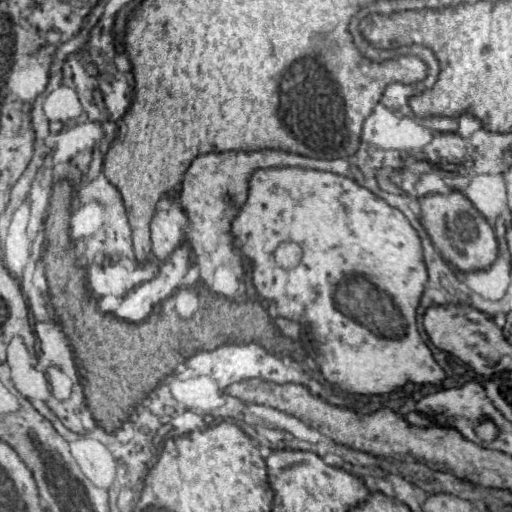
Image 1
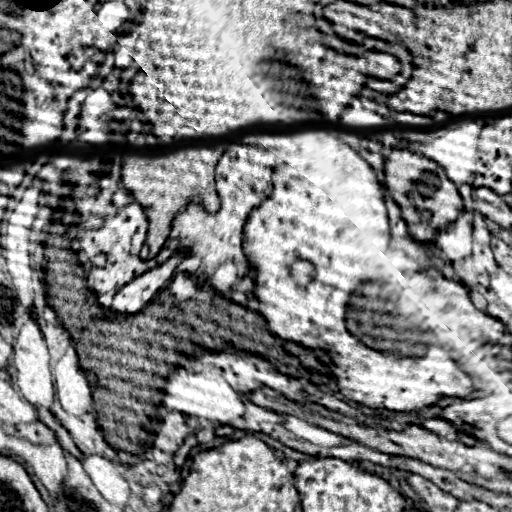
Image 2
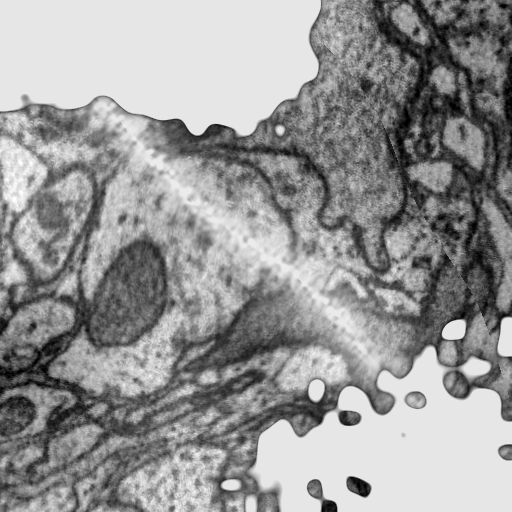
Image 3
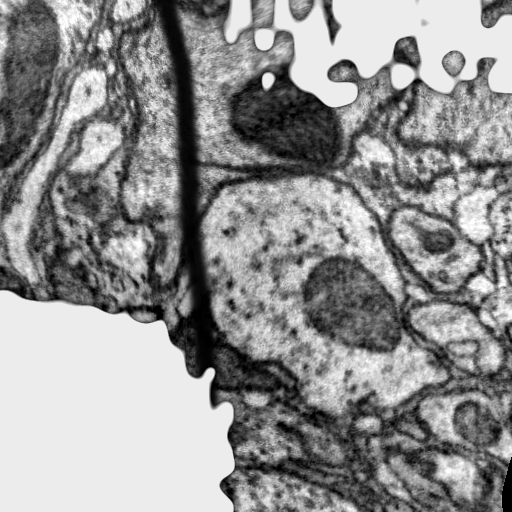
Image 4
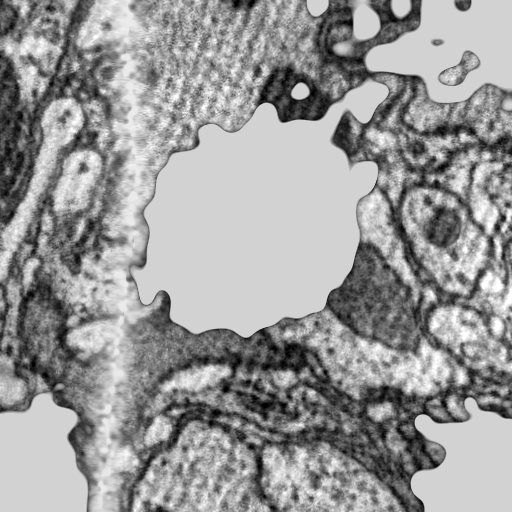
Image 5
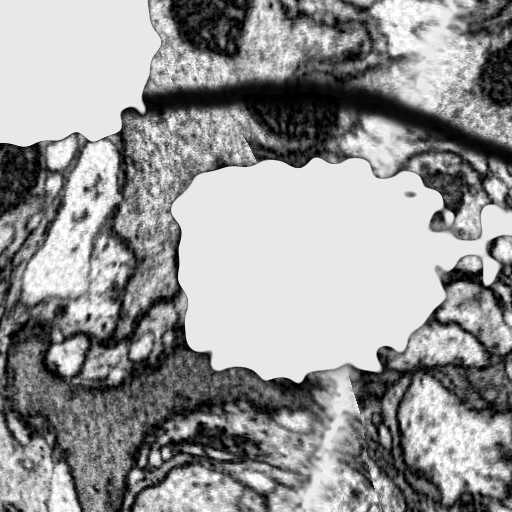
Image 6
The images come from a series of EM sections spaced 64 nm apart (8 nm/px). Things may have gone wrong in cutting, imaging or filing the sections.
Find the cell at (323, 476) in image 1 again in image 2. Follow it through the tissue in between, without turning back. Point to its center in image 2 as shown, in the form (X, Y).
(342, 511)

